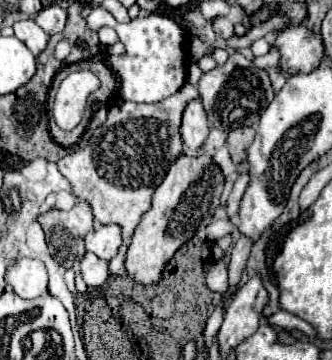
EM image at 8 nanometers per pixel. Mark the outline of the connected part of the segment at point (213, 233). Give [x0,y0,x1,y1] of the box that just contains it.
[207,217,237,241]

